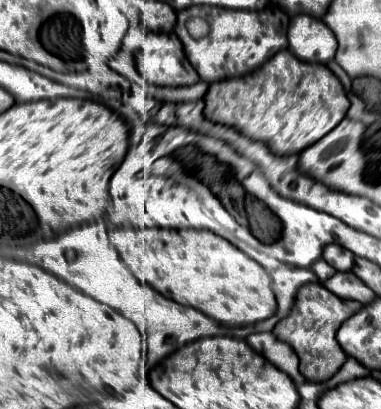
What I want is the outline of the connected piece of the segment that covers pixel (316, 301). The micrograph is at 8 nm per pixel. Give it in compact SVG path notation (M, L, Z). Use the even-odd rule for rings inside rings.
M308 283L308 285L300 287L292 315L288 319L282 319L274 327L272 333L276 335L276 339L288 343L296 351L296 355L300 357L300 373L308 381L322 383L322 381L330 379L344 365L346 353L342 351L342 347L336 341L336 331L340 329L340 325L346 319L350 319L360 309L362 309L362 303L338 299L320 283Z

